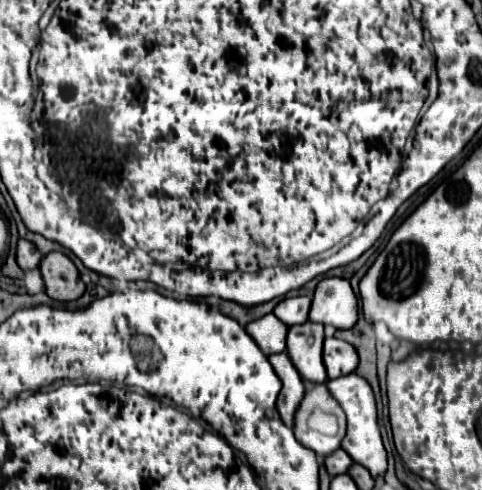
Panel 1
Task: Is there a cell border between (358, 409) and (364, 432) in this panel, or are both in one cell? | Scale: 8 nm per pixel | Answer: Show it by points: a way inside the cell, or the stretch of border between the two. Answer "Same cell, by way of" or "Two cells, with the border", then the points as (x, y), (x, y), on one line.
Same cell, by way of (354, 419)

